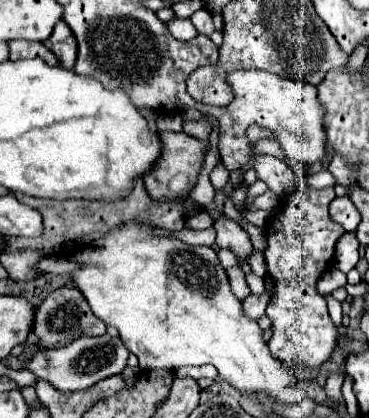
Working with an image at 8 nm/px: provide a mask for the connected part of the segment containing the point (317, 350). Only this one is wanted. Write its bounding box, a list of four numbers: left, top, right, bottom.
[267,187,343,373]

